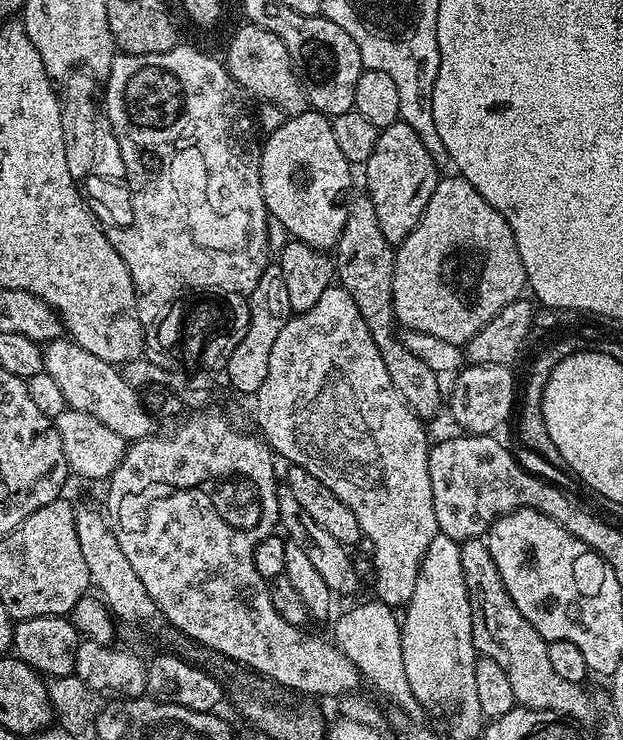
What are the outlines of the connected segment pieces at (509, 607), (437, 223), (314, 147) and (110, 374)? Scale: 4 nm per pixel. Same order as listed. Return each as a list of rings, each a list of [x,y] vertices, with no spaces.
[[[483,539],[463,541],[460,548],[462,554],[463,578],[466,580],[468,597],[471,600],[472,641],[480,656],[489,656],[506,670],[510,677],[510,686],[514,686],[514,698],[517,705],[525,708],[548,708],[559,716],[569,717],[577,722],[587,721],[592,712],[592,704],[581,685],[566,682],[552,669],[548,641],[544,640],[522,618],[522,610],[514,606],[514,598],[506,590],[502,582],[502,574],[498,574],[498,566],[494,566],[494,558],[490,558],[490,550]]]
[[[451,174],[452,176],[441,175],[434,186],[434,194],[430,194],[430,202],[426,202],[426,210],[422,214],[422,218],[418,222],[418,226],[414,226],[414,230],[410,230],[410,234],[396,248],[396,265],[394,266],[394,310],[396,311],[397,321],[405,329],[421,331],[422,334],[430,334],[435,338],[442,338],[445,342],[454,343],[464,346],[469,340],[474,338],[476,334],[503,307],[508,303],[521,299],[525,295],[528,279],[526,278],[526,270],[522,266],[522,254],[518,254],[518,242],[514,242],[514,230],[510,230],[510,226],[506,222],[506,218],[498,211],[494,210],[494,206],[490,206],[490,202],[486,202],[486,198],[482,198],[482,194],[478,194],[478,190],[474,190],[474,186],[470,186],[470,182],[466,182],[466,178],[459,174]]]
[[[309,110],[287,117],[278,126],[278,130],[267,133],[266,139],[260,150],[260,185],[268,215],[282,222],[291,239],[301,240],[321,250],[335,249],[346,226],[354,168],[348,163],[346,154],[342,154],[342,149],[334,138],[332,120],[321,112]]]
[[[71,342],[49,343],[44,348],[44,371],[58,382],[69,408],[94,414],[125,442],[141,440],[157,431],[157,417],[144,409],[141,393],[126,382],[123,371],[110,362],[102,362],[90,350],[82,350],[82,346]]]

